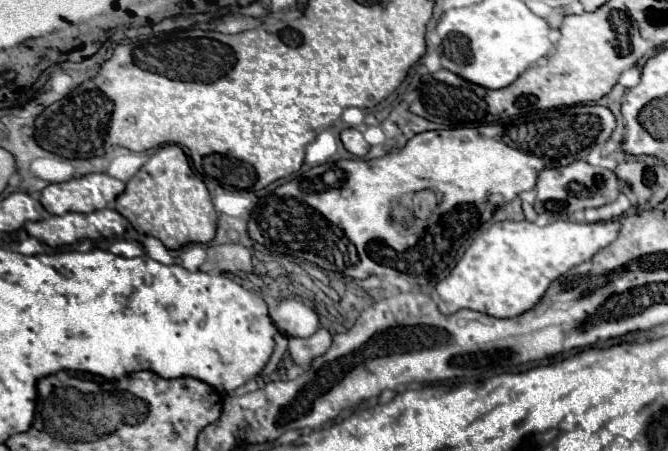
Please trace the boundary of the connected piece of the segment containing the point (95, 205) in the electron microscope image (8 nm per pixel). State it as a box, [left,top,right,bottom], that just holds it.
[41,174,125,214]

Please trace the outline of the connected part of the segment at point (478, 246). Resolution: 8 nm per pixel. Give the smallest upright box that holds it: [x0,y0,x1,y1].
[435,210,619,318]

